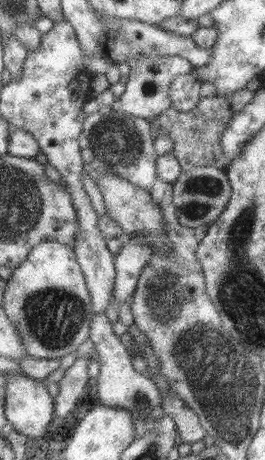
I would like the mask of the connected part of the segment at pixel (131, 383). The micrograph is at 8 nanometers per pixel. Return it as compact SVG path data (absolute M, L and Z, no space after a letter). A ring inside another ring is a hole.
M106 314L95 315L90 332L90 340L95 345L96 358L101 365L98 376L98 398L106 406L121 406L132 411L136 423L136 440L142 437L151 438L151 434L161 435L159 420L164 416L164 394L160 388L148 378L148 374L141 373L132 366L132 356L128 348L119 338L120 328L108 320Z

